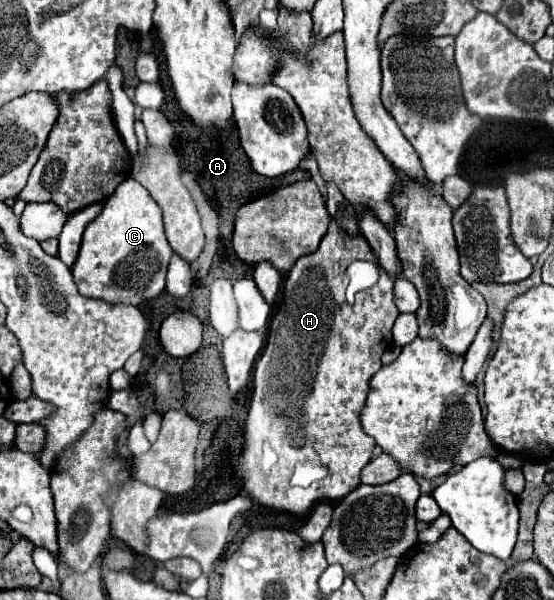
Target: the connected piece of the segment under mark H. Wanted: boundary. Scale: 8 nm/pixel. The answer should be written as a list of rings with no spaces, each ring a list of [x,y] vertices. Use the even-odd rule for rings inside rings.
[[[330,221],[328,233],[322,237],[320,247],[314,253],[310,253],[306,257],[300,257],[294,263],[294,267],[290,269],[288,279],[284,283],[284,301],[290,301],[290,303],[284,303],[280,307],[280,311],[274,315],[274,319],[270,323],[270,331],[268,331],[268,343],[266,343],[266,347],[264,347],[264,351],[262,351],[262,355],[256,361],[256,367],[254,367],[254,377],[252,377],[254,395],[252,395],[248,419],[246,419],[246,425],[244,425],[246,443],[244,443],[236,473],[242,479],[244,491],[254,501],[258,501],[260,505],[280,509],[280,511],[288,511],[288,513],[294,513],[294,515],[306,515],[314,507],[316,501],[338,501],[360,485],[360,471],[368,465],[368,461],[372,457],[372,449],[376,447],[374,439],[370,439],[370,435],[366,435],[362,431],[360,411],[364,407],[364,401],[366,401],[366,395],[368,395],[368,389],[370,389],[368,383],[370,383],[374,371],[378,371],[382,367],[380,357],[392,345],[392,328],[396,317],[400,315],[400,311],[394,305],[394,279],[390,275],[386,275],[386,272],[379,266],[368,241],[364,239],[364,235],[362,233],[346,235],[346,231],[342,233],[342,229],[334,221]]]

